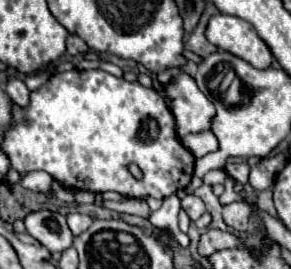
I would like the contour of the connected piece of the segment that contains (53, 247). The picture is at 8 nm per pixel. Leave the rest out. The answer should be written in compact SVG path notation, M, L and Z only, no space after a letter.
M48 209L34 211L32 215L24 217L24 225L34 239L38 239L46 249L50 249L50 253L64 251L74 241L66 217L56 211L48 211Z

